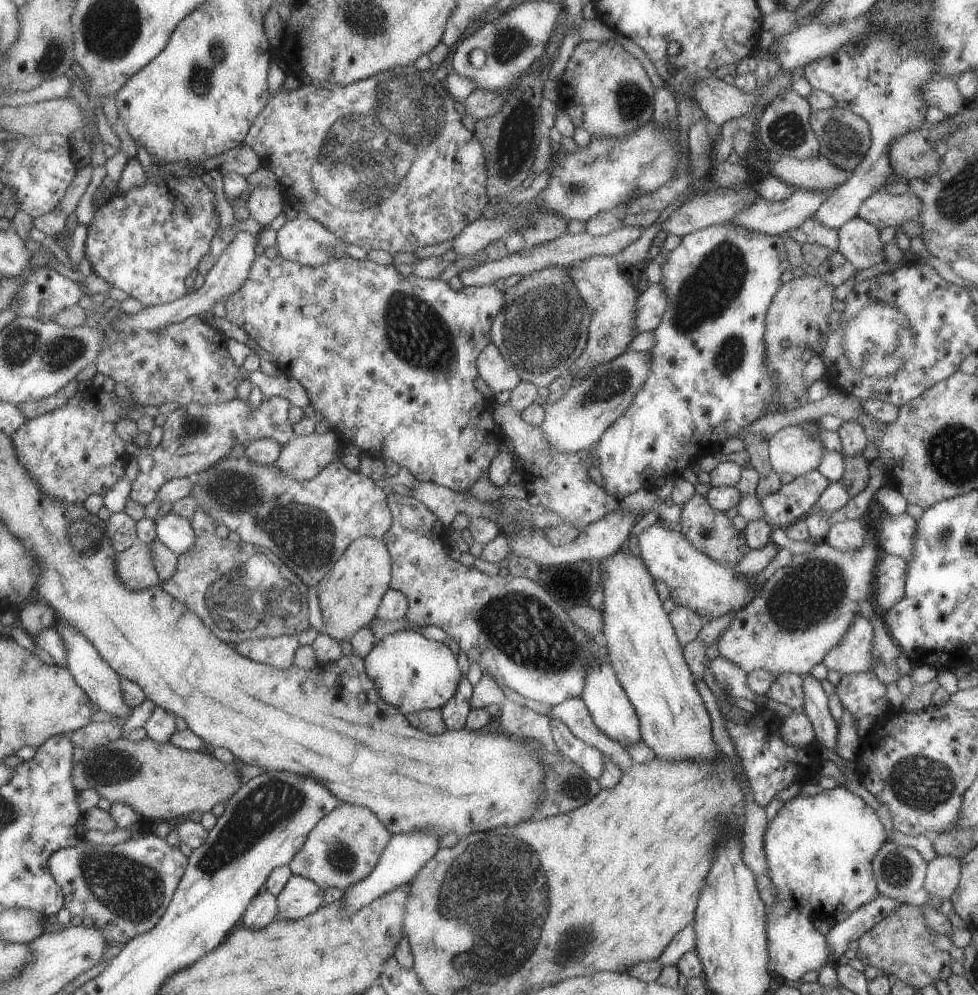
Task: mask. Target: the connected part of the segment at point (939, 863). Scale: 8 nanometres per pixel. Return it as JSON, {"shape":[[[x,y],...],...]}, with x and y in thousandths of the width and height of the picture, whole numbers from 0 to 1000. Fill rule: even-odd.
{"shape":[[[969,859],[957,860],[947,866],[944,893],[950,902],[970,904],[982,882],[981,863]]]}

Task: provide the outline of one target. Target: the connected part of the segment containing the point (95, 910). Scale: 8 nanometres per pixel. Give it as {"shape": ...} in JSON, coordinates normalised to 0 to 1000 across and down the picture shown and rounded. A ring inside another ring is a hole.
{"shape":[[[139,838],[118,850],[80,844],[76,850],[54,856],[48,864],[50,877],[65,899],[64,912],[78,927],[87,922],[92,923],[95,931],[103,937],[109,952],[130,948],[161,929],[177,902],[190,869],[191,862],[182,852],[172,850],[169,844],[156,838]]]}

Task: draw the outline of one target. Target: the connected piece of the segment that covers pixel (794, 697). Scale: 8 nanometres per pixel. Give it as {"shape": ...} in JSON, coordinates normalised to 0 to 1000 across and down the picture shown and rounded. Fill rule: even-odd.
{"shape":[[[801,677],[791,681],[784,702],[804,709],[811,717],[820,717],[822,696],[820,681],[813,677]]]}

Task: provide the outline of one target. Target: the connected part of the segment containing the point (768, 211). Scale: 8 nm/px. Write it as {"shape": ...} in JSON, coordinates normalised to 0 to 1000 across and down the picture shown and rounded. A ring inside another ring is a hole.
{"shape":[[[814,190],[807,200],[787,203],[783,200],[776,199],[769,207],[764,210],[755,212],[745,224],[759,228],[764,232],[780,236],[802,237],[806,232],[812,231],[818,227],[824,220],[831,218],[835,209],[847,199],[850,191],[829,192],[824,190]]]}

